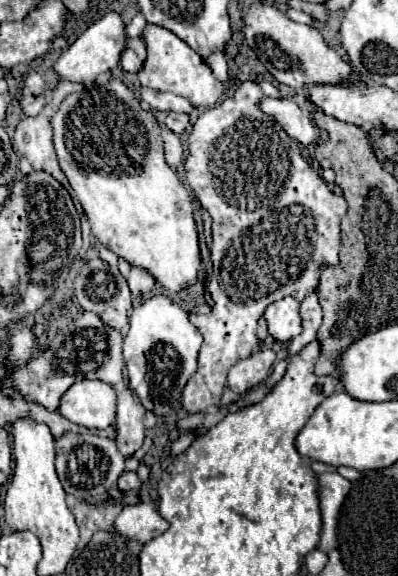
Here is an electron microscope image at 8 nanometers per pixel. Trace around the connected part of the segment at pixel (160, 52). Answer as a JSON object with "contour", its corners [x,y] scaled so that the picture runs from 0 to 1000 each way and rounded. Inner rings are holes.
{"contour":[[[367,42],[362,73],[367,73],[367,83],[372,83],[372,101],[367,101],[362,115],[357,115],[357,122],[347,125],[352,149],[452,163],[452,167],[472,170],[497,188],[528,188],[558,170],[563,149],[538,135],[538,128],[523,118],[523,111],[513,108],[513,101],[503,101],[442,59],[432,59],[427,52],[407,49],[407,45]]]}

